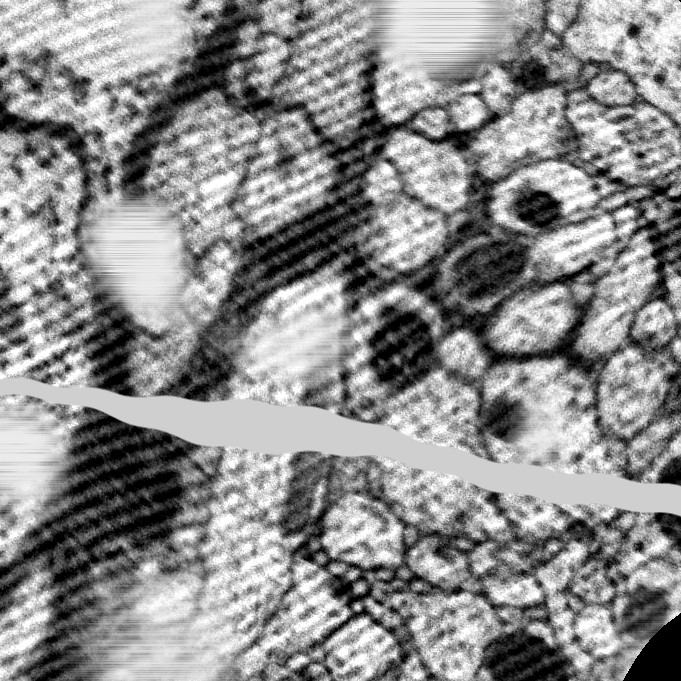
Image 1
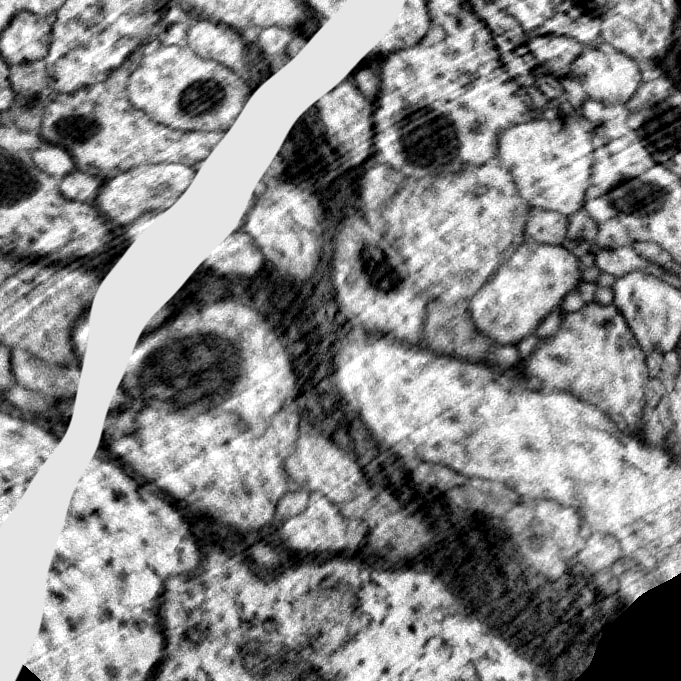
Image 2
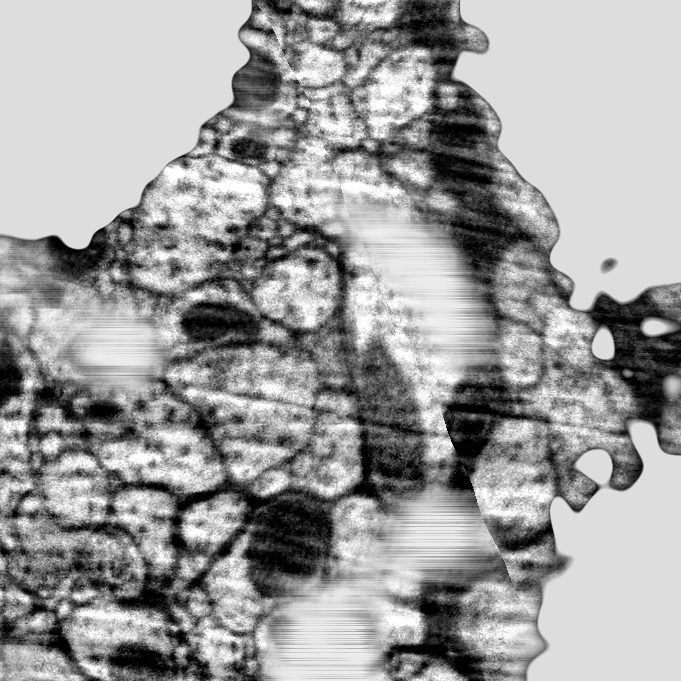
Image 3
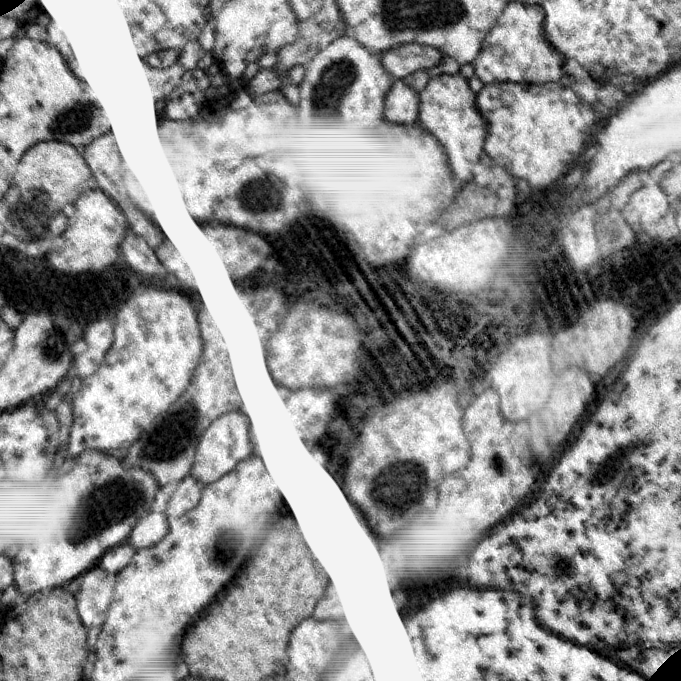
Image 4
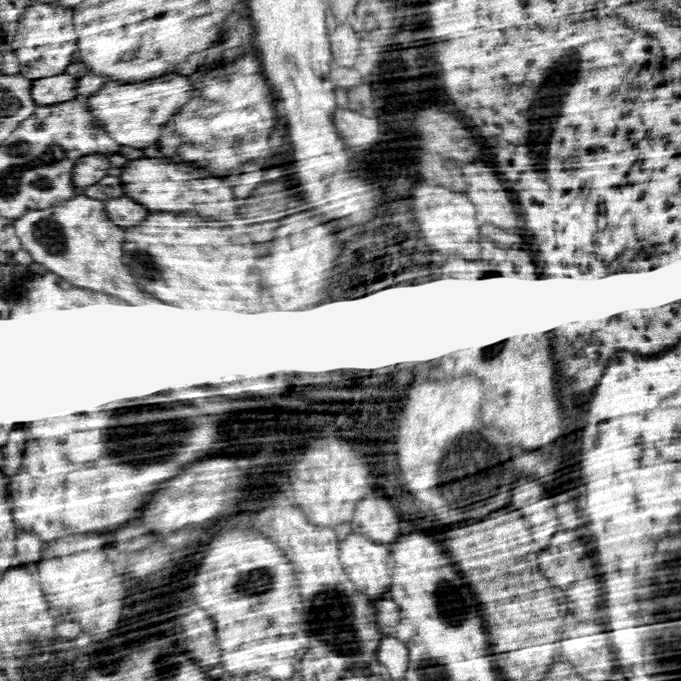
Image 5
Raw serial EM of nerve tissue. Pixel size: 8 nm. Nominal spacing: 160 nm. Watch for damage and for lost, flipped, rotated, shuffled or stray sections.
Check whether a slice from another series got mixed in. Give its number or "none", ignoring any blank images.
none

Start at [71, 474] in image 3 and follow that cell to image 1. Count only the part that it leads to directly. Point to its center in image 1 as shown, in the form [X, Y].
[632, 390]

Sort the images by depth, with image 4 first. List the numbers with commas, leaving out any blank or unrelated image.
4, 5, 2, 1, 3

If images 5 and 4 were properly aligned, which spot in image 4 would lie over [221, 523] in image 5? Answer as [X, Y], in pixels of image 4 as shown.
[193, 302]

